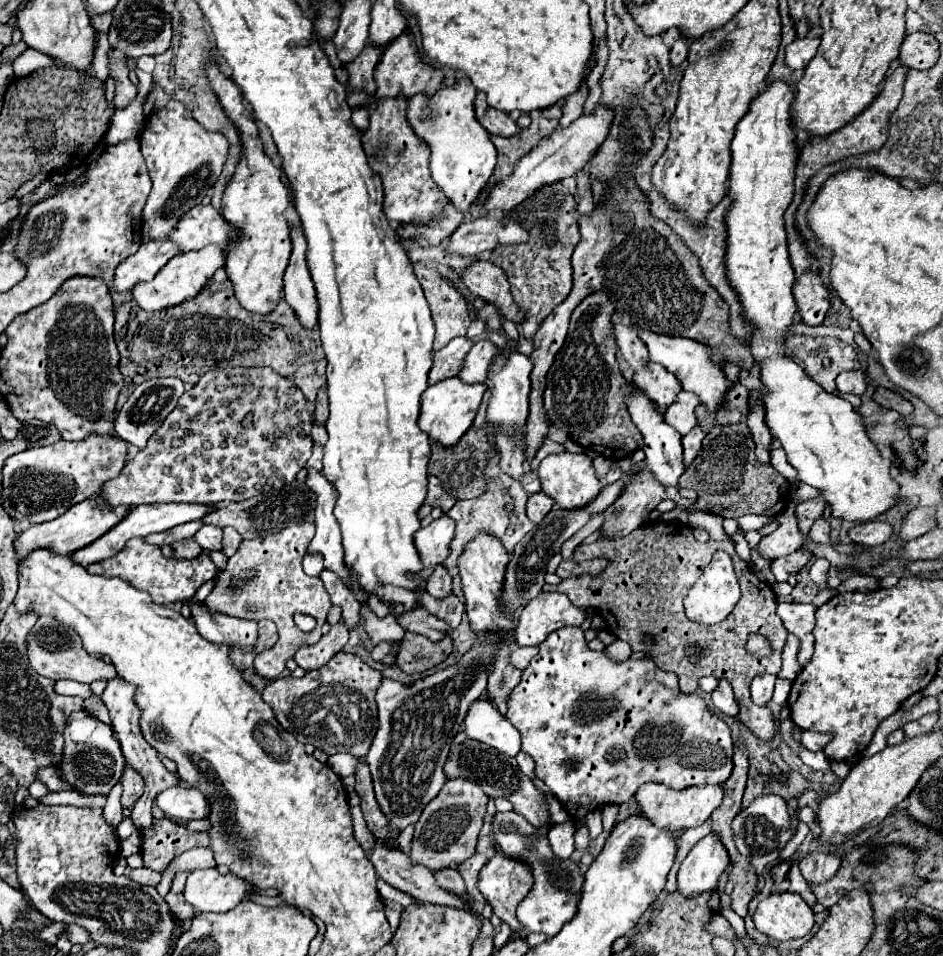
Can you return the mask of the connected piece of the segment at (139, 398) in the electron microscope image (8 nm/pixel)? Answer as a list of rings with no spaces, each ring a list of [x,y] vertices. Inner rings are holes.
[[[153,377],[141,383],[127,399],[123,409],[117,413],[115,419],[115,433],[125,439],[127,443],[133,443],[139,449],[145,449],[149,437],[153,431],[165,421],[165,417],[177,407],[179,397],[183,395],[183,381],[177,377]]]

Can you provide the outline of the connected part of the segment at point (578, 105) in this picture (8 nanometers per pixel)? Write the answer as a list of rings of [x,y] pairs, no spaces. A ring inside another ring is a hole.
[[[583,81],[581,87],[579,87],[575,93],[571,93],[571,95],[565,97],[563,117],[559,119],[559,125],[561,125],[561,127],[569,127],[579,115],[583,115],[583,105],[585,105],[585,101],[587,101],[587,95],[589,95],[589,87],[587,87],[587,83]]]

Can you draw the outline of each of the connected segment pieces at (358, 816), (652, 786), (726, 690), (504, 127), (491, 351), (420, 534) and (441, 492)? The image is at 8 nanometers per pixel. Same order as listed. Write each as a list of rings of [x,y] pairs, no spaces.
[[[351,807],[351,817],[353,817],[353,827],[355,827],[355,839],[359,841],[359,845],[369,845],[371,841],[365,841],[365,833],[369,833],[369,829],[367,829],[361,807]]]
[[[649,781],[649,783],[643,783],[637,789],[635,799],[639,801],[641,811],[647,817],[651,817],[651,821],[655,821],[655,825],[681,833],[681,831],[697,827],[705,819],[709,819],[709,815],[723,801],[723,787],[717,787],[717,785],[695,785],[695,787],[687,787],[687,789],[679,789],[677,791],[677,789],[671,789],[667,785]]]
[[[719,681],[719,687],[711,693],[711,699],[713,699],[713,705],[723,711],[725,715],[731,715],[731,717],[737,717],[739,715],[739,705],[733,697],[733,689],[729,685],[729,681]]]
[[[479,91],[477,99],[475,99],[475,113],[477,113],[477,121],[491,133],[491,135],[501,135],[501,137],[511,137],[515,133],[519,133],[517,123],[503,111],[493,109],[485,103],[485,93]]]
[[[487,339],[475,343],[467,353],[463,367],[459,371],[459,379],[465,383],[483,383],[487,379],[487,365],[495,357],[495,345]]]
[[[443,515],[441,519],[431,521],[427,527],[421,527],[413,535],[415,547],[417,547],[421,563],[423,563],[423,569],[419,573],[415,573],[415,579],[425,581],[429,577],[429,573],[433,571],[433,567],[445,561],[449,541],[453,537],[453,529],[455,529],[455,521],[451,521],[451,517],[447,517],[447,515]]]
[[[429,477],[429,491],[427,491],[425,503],[431,505],[431,507],[441,507],[443,513],[447,513],[453,507],[455,499],[445,493],[445,489],[441,487],[441,483],[439,483],[437,477]]]

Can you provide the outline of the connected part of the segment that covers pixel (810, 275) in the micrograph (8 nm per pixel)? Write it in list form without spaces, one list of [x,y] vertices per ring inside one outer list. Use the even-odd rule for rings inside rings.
[[[807,271],[803,277],[797,277],[793,285],[793,297],[805,325],[821,325],[829,309],[829,289],[823,285],[821,277],[813,271]]]

